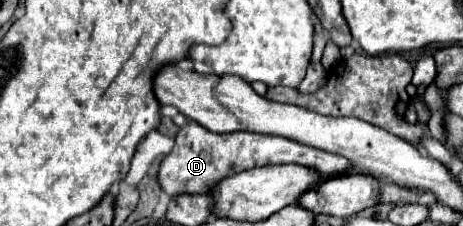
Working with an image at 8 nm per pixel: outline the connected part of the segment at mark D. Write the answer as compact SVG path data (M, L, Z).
M195 121L185 123L177 137L175 137L175 147L171 153L163 159L161 169L159 169L159 185L167 195L181 195L181 193L209 193L215 181L221 181L225 177L231 177L235 173L253 169L253 167L263 167L263 165L285 165L285 163L295 163L303 165L309 169L315 169L321 175L337 175L337 173L347 173L351 171L351 163L335 153L327 153L321 149L311 149L307 145L289 141L285 137L277 135L261 135L261 133L213 133Z

